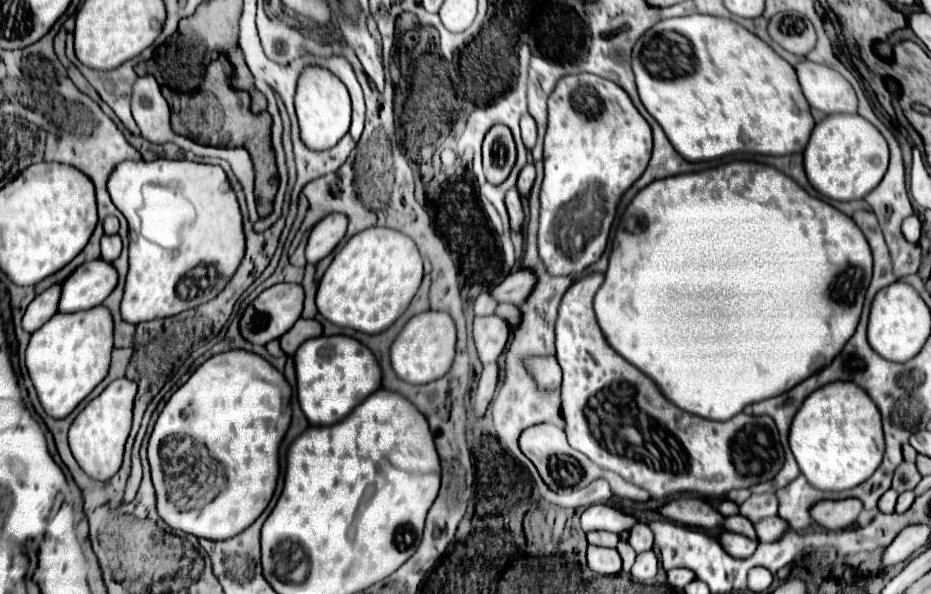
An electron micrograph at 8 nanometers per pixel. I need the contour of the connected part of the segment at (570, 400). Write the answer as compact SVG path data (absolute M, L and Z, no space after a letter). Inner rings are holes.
M591 274L579 280L569 288L559 306L557 360L563 370L561 398L563 416L567 420L565 432L569 444L585 456L589 456L591 460L597 460L597 464L603 464L605 468L617 472L623 480L645 488L653 498L659 500L679 492L713 496L735 488L751 488L759 482L771 480L785 462L783 446L779 442L779 432L773 418L749 416L741 412L727 422L713 422L687 414L685 410L669 402L647 374L637 370L613 348L609 348L609 342L605 340L593 310L593 296L601 288L603 280L603 274Z

